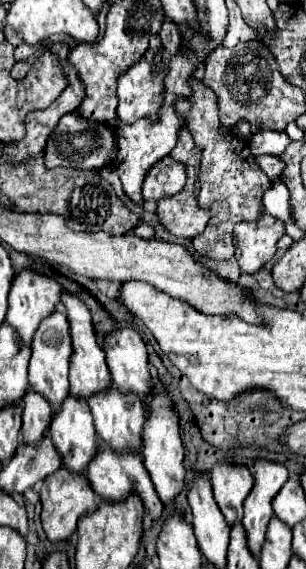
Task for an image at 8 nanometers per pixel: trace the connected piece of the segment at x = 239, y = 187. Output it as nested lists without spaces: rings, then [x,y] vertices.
[[[188,78],[190,96],[180,96],[176,100],[176,112],[184,116],[184,128],[190,130],[192,140],[202,148],[200,164],[200,196],[198,206],[210,212],[210,222],[206,224],[204,234],[192,240],[196,254],[208,260],[230,260],[232,258],[232,228],[238,222],[256,222],[262,212],[262,196],[272,186],[268,176],[258,166],[256,158],[250,154],[248,144],[236,136],[224,134],[218,118],[218,100],[216,94],[198,78]]]

